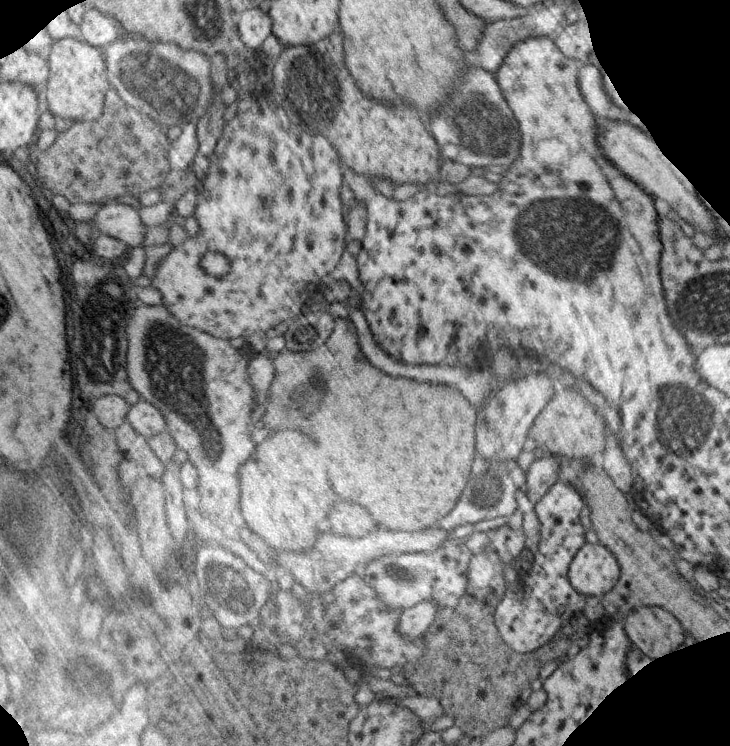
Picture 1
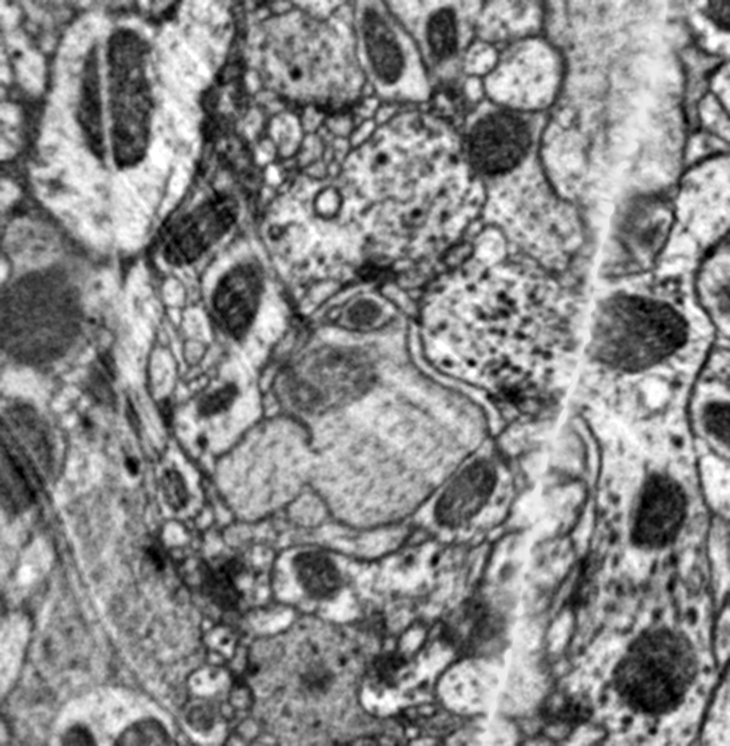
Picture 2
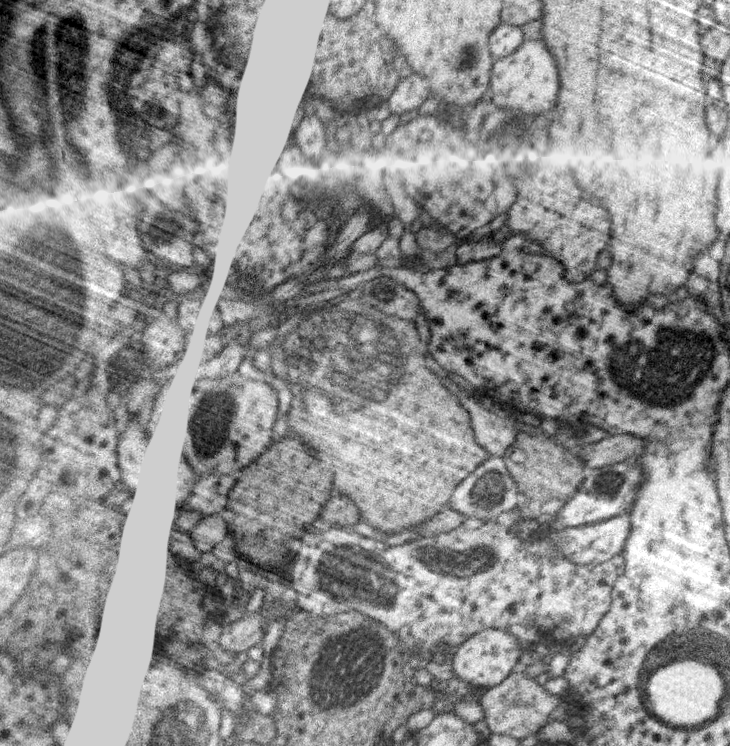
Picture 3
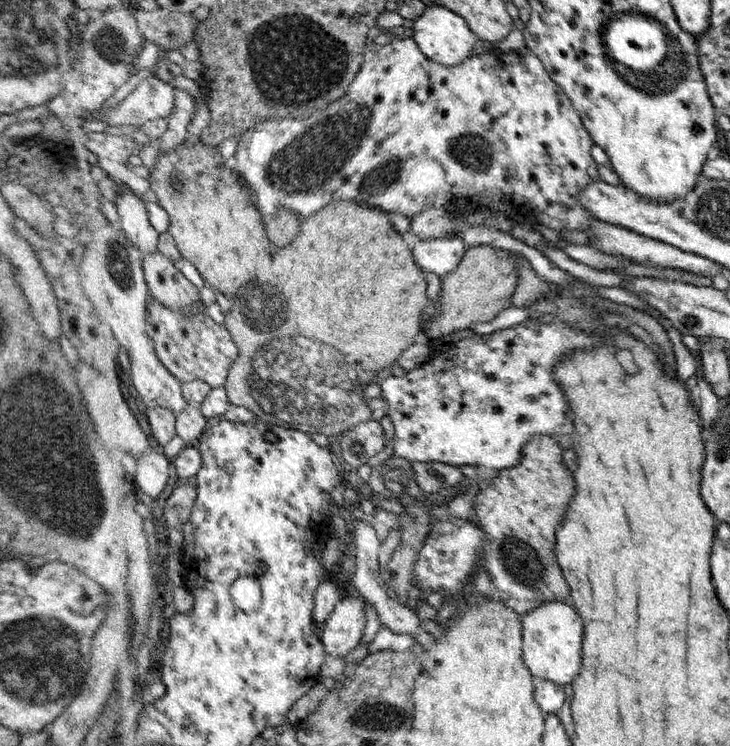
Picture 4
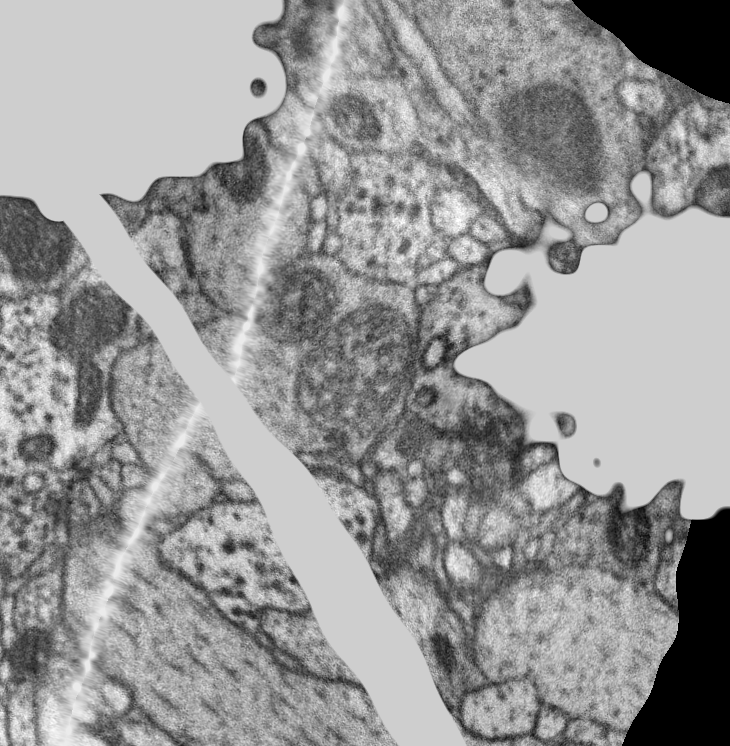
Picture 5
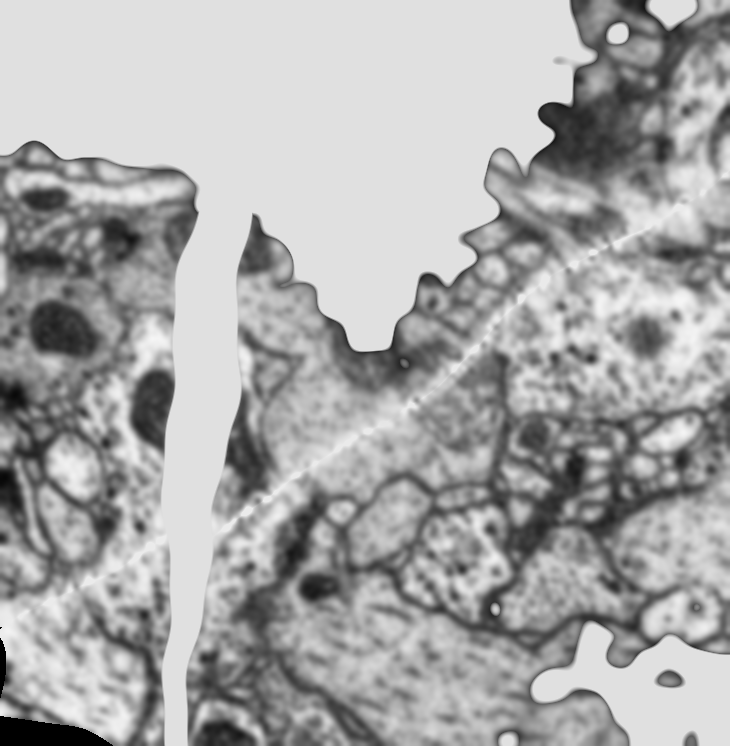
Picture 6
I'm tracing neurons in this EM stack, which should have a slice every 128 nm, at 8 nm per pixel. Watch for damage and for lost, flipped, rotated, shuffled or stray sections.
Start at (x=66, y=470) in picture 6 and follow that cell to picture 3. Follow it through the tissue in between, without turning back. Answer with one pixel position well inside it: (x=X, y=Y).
(x=487, y=659)

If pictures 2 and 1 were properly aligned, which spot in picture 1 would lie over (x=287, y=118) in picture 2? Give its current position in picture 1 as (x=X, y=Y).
(x=119, y=215)

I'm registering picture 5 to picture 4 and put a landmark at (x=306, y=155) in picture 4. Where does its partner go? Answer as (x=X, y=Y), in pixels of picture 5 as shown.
(x=109, y=302)

